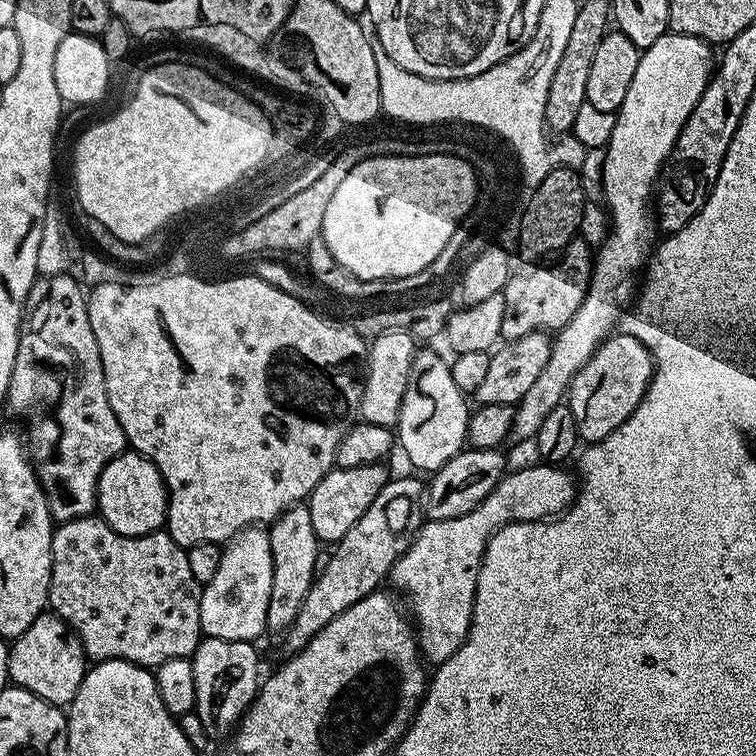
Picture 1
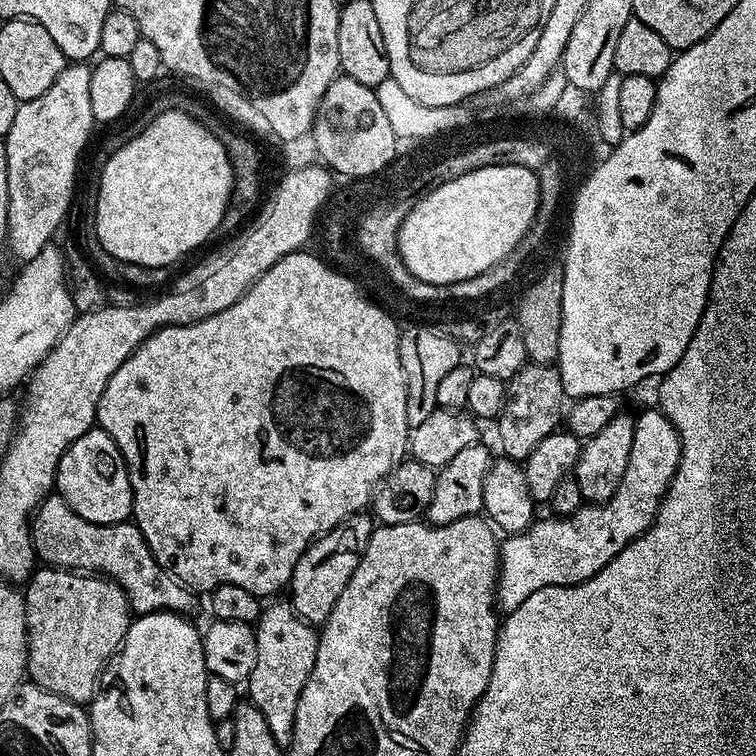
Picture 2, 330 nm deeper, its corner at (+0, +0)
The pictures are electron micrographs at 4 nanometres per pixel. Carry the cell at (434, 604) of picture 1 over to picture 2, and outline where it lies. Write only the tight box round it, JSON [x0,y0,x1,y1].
[496,430,681,613]

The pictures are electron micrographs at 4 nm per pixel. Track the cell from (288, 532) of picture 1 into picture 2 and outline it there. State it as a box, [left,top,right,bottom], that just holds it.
[246,602,320,746]

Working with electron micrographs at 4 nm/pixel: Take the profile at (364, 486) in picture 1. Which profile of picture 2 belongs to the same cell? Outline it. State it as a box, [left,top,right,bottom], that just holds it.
[290,511,373,626]

